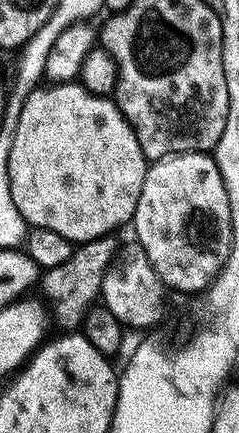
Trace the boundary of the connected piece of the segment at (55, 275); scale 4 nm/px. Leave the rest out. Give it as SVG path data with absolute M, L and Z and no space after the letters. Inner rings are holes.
M108 234L75 246L72 257L68 257L64 265L49 268L41 276L40 288L42 287L43 293L46 294L45 302L52 308L53 326L55 323L56 326L62 327L58 329L66 333L81 328L87 311L102 294L104 273L110 267L116 254L114 238L113 234ZM52 306L54 306L54 311Z

